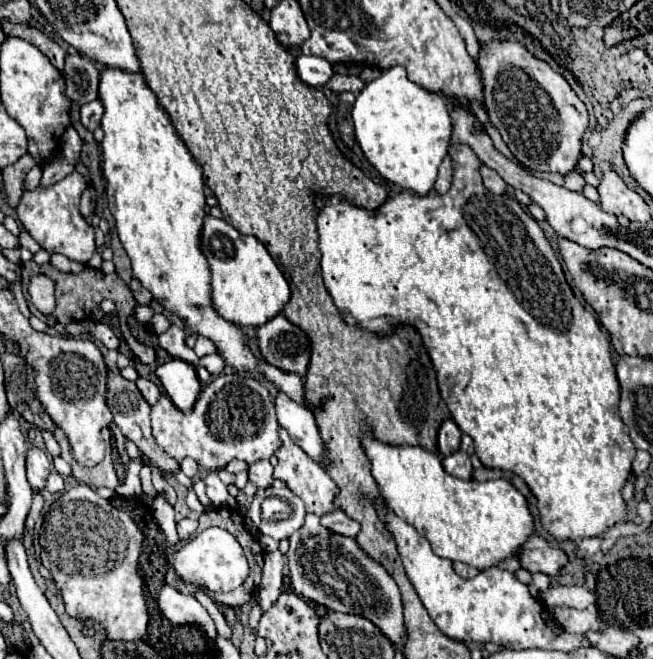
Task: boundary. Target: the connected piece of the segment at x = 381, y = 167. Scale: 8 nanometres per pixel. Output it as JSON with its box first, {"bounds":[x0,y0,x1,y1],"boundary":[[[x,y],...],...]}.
{"bounds":[351,66,451,196],"boundary":[[[393,66],[389,70],[383,70],[383,74],[373,82],[365,84],[365,88],[357,94],[357,100],[351,110],[351,118],[355,128],[355,140],[363,150],[363,156],[385,180],[405,190],[413,190],[415,194],[421,196],[425,196],[433,188],[437,180],[437,170],[443,158],[447,156],[447,148],[451,140],[451,118],[449,118],[447,104],[441,96],[429,94],[421,86],[409,82],[403,66]]]}

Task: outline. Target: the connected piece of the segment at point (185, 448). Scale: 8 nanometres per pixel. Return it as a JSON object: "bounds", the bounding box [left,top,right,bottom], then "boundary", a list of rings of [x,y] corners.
{"bounds":[151,374,281,470],"boundary":[[[221,374],[211,380],[189,414],[175,408],[167,396],[161,396],[151,408],[151,426],[157,444],[169,456],[177,462],[191,456],[209,470],[221,470],[233,458],[245,460],[247,464],[271,458],[281,448],[281,438],[277,434],[279,424],[269,388],[263,382],[241,374]]]}

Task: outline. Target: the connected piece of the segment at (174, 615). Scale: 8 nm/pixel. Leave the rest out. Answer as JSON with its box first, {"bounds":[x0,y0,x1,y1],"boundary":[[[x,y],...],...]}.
{"bounds":[157,584,217,640],"boundary":[[[165,584],[159,590],[157,604],[171,624],[199,624],[211,640],[217,638],[217,630],[209,612],[193,596],[181,594],[177,588]]]}

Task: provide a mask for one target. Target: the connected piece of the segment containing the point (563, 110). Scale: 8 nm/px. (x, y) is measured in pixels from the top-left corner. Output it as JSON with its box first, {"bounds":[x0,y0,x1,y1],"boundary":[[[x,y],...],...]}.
{"bounds":[477,40,587,172],"boundary":[[[493,40],[481,44],[477,66],[483,76],[485,108],[491,118],[491,124],[501,132],[503,142],[517,156],[517,160],[541,172],[571,172],[577,164],[577,158],[581,156],[581,136],[587,128],[587,108],[577,98],[567,80],[559,72],[555,72],[547,62],[535,58],[523,44],[513,40]]]}

